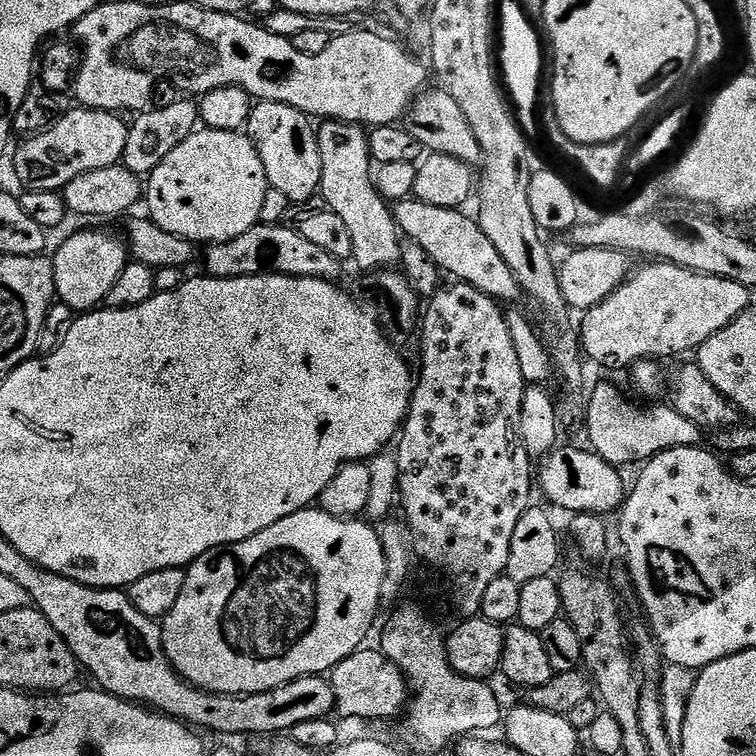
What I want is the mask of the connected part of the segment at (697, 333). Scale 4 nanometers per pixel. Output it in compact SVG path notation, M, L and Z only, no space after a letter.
M667 262L645 264L648 265L645 268L637 267L624 283L618 285L610 298L583 313L584 325L581 323L578 331L583 355L589 361L592 359L604 368L628 370L640 360L660 362L663 361L663 356L680 356L683 352L695 353L709 338L718 334L718 330L726 330L726 326L730 326L730 322L734 322L734 318L741 316L753 303L753 293L738 282L692 272L689 268Z

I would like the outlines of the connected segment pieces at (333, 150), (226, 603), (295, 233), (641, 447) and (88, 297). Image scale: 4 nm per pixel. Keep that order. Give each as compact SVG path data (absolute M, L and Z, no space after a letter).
M325 119L321 124L316 128L322 158L319 195L324 197L327 211L338 214L347 227L354 245L354 264L360 270L388 270L399 265L402 233L389 201L382 199L376 189L368 132L361 125L343 124L341 120Z
M309 506L303 508L301 512L290 514L290 518L282 518L282 522L274 522L274 526L266 526L266 530L242 542L228 544L225 548L213 548L211 552L202 554L202 558L189 564L186 569L186 586L182 586L178 603L162 621L164 649L181 678L188 680L204 692L217 692L223 696L262 694L278 686L286 686L303 676L328 674L338 666L338 662L342 662L350 654L359 652L365 647L364 639L367 638L368 631L376 620L376 611L382 608L380 595L385 578L384 547L380 541L379 531L367 519L335 517L334 514L324 512L319 506Z
M283 223L255 224L246 234L238 234L238 238L227 240L221 244L211 245L208 252L207 275L215 276L218 280L229 280L239 276L259 276L261 274L275 274L277 276L305 276L306 278L322 278L323 280L339 281L341 261L334 258L334 254L326 254L319 246L313 246L309 240L302 238L302 234L295 227L284 228Z
M600 384L592 392L588 400L588 440L591 451L608 464L623 466L623 464L636 464L647 462L659 452L671 448L694 448L701 443L702 430L690 418L682 418L678 410L674 410L667 403L656 404L653 408L639 408L631 404L612 384Z
M88 228L66 237L51 261L59 303L70 306L73 313L83 314L99 309L107 301L110 290L114 290L114 282L118 282L118 274L122 274L130 262L130 253L121 237L119 240L112 232Z

